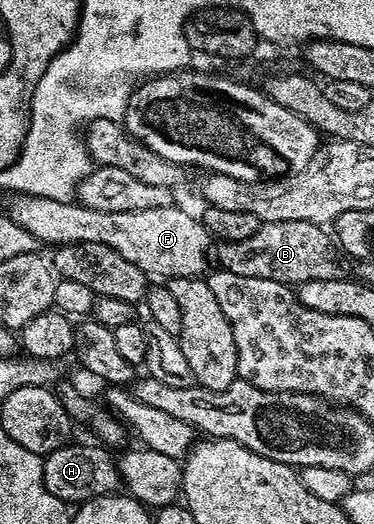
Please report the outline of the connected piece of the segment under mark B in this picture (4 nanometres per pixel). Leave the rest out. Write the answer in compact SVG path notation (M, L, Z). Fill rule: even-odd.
M284 220L263 222L256 236L248 240L218 242L216 262L223 270L236 272L236 276L256 276L260 280L276 280L296 288L308 280L332 280L338 273L338 262L334 259L336 242L321 225L308 220Z

